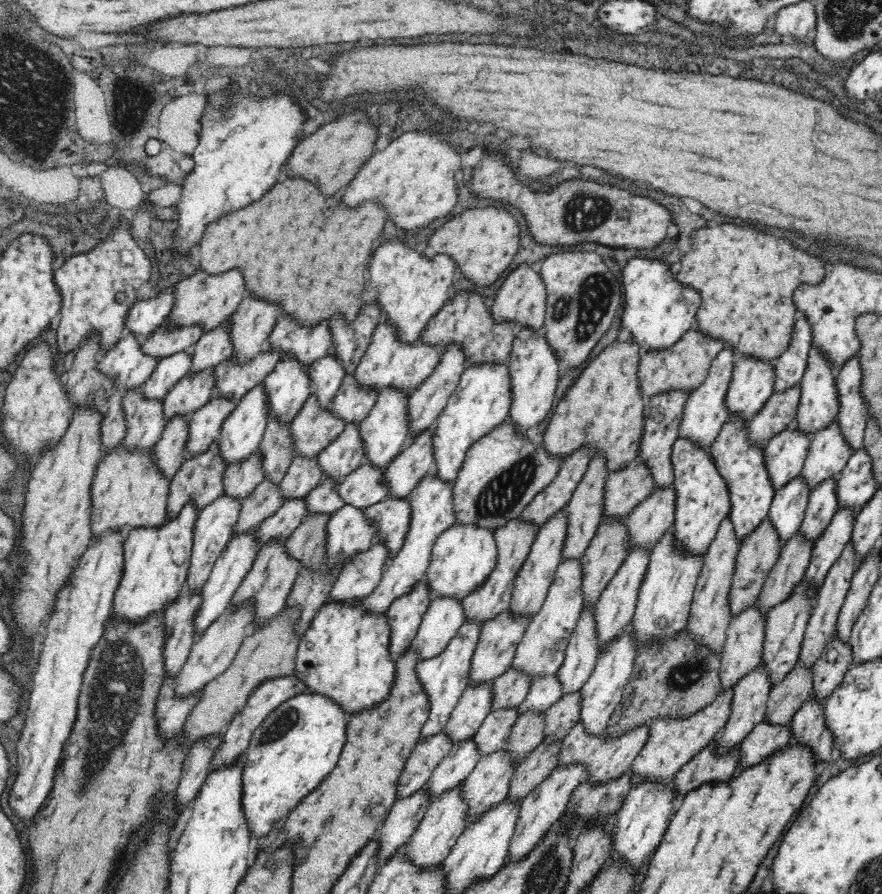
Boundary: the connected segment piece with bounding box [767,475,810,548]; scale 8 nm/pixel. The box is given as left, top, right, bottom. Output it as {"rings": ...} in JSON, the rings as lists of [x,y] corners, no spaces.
{"rings":[[[800,475],[775,492],[767,518],[778,534],[781,548],[798,534],[805,518],[809,494]]]}

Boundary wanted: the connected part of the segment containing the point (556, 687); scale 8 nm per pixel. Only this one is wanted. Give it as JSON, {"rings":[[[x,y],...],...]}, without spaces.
{"rings":[[[546,675],[531,682],[526,698],[516,707],[517,716],[524,713],[544,714],[562,697],[562,685],[556,675]]]}

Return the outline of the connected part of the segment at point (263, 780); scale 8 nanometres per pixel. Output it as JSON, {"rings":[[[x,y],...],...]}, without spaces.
{"rings":[[[300,693],[294,698],[287,700],[285,703],[278,705],[265,719],[264,722],[253,732],[251,739],[249,740],[249,747],[244,754],[244,761],[242,766],[242,808],[244,817],[246,817],[246,823],[248,823],[248,831],[250,840],[259,840],[262,837],[266,837],[268,833],[274,827],[274,824],[280,820],[284,820],[290,815],[290,812],[294,812],[295,808],[304,800],[304,796],[312,794],[318,787],[319,784],[334,770],[334,767],[339,761],[340,753],[346,742],[346,729],[347,722],[349,721],[348,716],[342,707],[338,707],[332,699],[328,699],[322,695],[316,695],[312,693]]]}

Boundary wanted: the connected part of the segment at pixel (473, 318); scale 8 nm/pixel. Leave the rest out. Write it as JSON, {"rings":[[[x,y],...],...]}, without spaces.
{"rings":[[[457,292],[454,299],[448,302],[442,307],[442,310],[434,315],[426,328],[421,332],[420,340],[426,346],[434,346],[439,348],[440,356],[443,352],[448,350],[450,346],[460,347],[464,359],[466,359],[466,365],[501,365],[507,364],[509,356],[513,347],[513,340],[517,337],[519,328],[516,324],[497,324],[491,316],[491,311],[486,309],[484,304],[484,298],[478,296],[476,292]]]}

